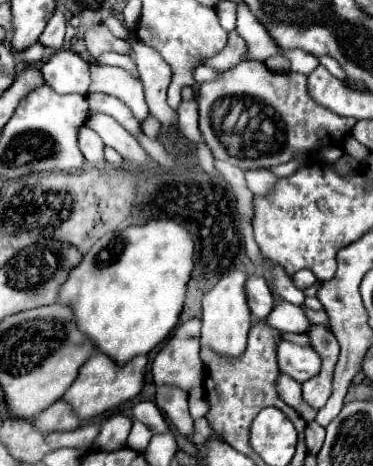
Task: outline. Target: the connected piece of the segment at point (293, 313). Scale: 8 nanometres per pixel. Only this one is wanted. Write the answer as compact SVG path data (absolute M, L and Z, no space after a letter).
M282 301L282 303L274 303L274 309L272 309L272 315L268 315L266 319L272 327L280 329L280 331L286 331L286 333L306 333L310 331L312 323L308 321L306 313L302 307L296 307L288 301Z

